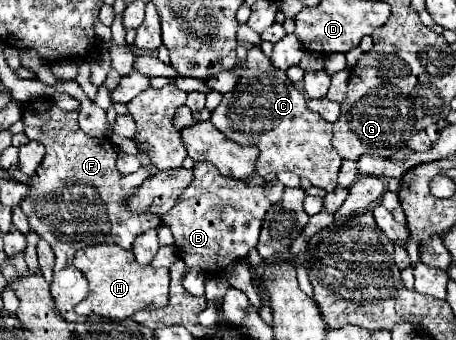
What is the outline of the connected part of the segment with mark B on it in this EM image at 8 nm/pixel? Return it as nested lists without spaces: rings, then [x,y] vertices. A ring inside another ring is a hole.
[[[195,162],[191,184],[171,212],[161,216],[161,222],[171,228],[177,252],[189,268],[219,272],[257,246],[261,222],[269,208],[261,186],[223,178],[211,162]]]

